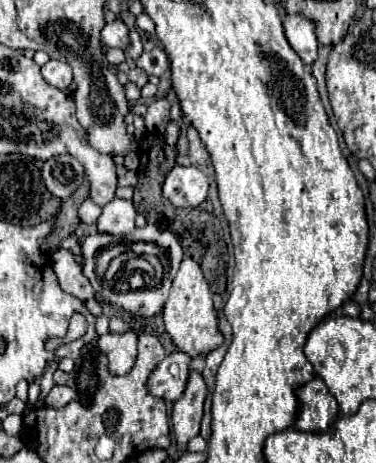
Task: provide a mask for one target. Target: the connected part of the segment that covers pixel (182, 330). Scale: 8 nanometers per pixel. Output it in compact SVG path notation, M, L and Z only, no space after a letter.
M190 256L184 258L180 264L180 270L172 282L172 290L170 290L170 296L168 296L162 312L164 312L166 332L170 334L170 338L178 346L178 350L186 352L192 358L196 358L198 354L208 354L210 350L220 346L224 340L218 330L218 320L214 314L214 306L212 306L210 286L204 278L200 264L196 260L192 260Z

